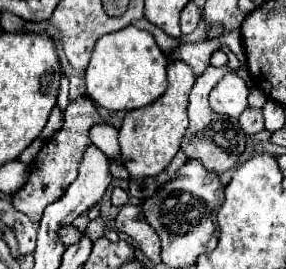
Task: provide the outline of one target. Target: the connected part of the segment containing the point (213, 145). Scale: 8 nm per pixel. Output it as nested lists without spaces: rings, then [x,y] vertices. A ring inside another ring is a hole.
[[[209,65],[203,71],[203,75],[195,81],[191,97],[189,97],[189,121],[191,123],[189,123],[189,127],[185,131],[185,139],[181,143],[181,149],[185,151],[185,155],[189,159],[199,159],[207,171],[215,171],[215,173],[223,173],[223,171],[231,169],[239,161],[241,153],[245,151],[245,141],[247,141],[247,135],[239,127],[237,119],[231,119],[227,115],[215,115],[215,111],[211,111],[211,107],[209,107],[209,91],[227,71],[231,71],[231,67]]]

